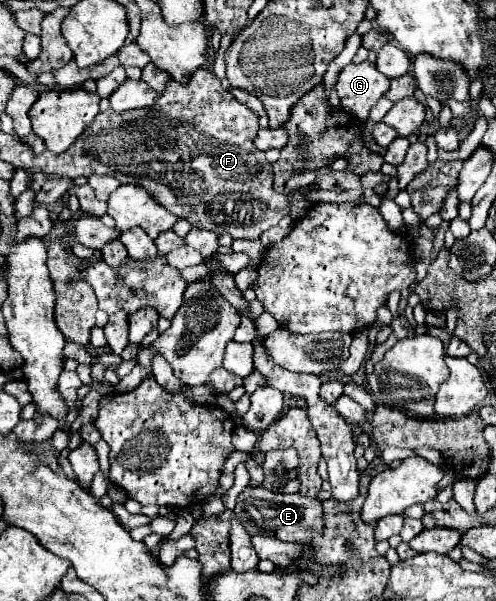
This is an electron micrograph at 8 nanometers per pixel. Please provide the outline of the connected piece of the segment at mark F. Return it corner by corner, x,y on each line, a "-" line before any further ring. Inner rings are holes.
197,69
189,83
181,85
179,81
169,79
165,91
149,109
139,111
123,111
115,113
107,109
95,117
95,121
85,129
85,133
65,151
65,153
41,153
37,155
37,171
47,175
61,177
91,177
91,175
107,175
111,173
121,183
135,183
149,191
149,195
163,203
177,217
189,219
191,225
199,229
213,229
217,235
231,233
233,239
259,239
263,231
277,225
285,213
287,201
285,195
277,195
271,187
273,171
265,159
265,153
253,145
257,137
259,121
253,109
241,105
229,91
221,87
221,81
209,69
-
141,145
149,145
143,149
-
241,199
261,201
263,207
247,207

